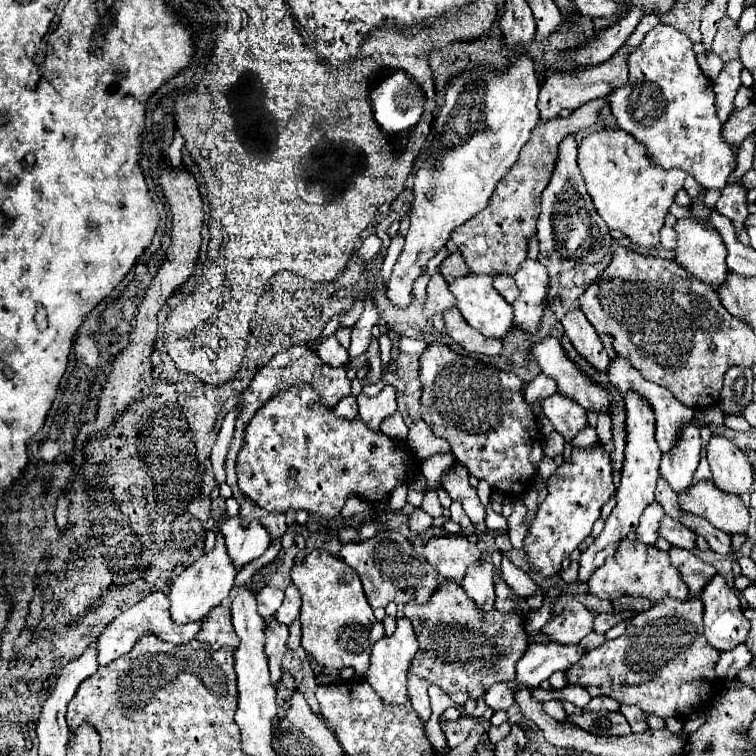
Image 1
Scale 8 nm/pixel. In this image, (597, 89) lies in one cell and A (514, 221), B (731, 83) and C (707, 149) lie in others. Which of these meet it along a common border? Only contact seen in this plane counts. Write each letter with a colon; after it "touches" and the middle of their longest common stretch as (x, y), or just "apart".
A: touches (589, 101)
B: apart
C: touches (625, 81)

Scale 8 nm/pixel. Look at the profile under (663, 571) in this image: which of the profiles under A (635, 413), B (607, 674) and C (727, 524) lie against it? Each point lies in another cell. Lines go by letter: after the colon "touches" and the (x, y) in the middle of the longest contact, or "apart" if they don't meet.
A: touches (606, 559)
B: touches (673, 598)
C: apart

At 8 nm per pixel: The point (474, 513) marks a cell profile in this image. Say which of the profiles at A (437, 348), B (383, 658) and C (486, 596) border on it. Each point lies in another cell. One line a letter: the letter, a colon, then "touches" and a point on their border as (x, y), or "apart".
A: touches (464, 466)
B: apart
C: apart

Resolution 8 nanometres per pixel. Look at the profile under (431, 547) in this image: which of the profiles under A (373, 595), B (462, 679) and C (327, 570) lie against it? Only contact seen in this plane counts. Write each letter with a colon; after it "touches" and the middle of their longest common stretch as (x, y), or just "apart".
A: touches (430, 563)
B: touches (451, 579)
C: apart

